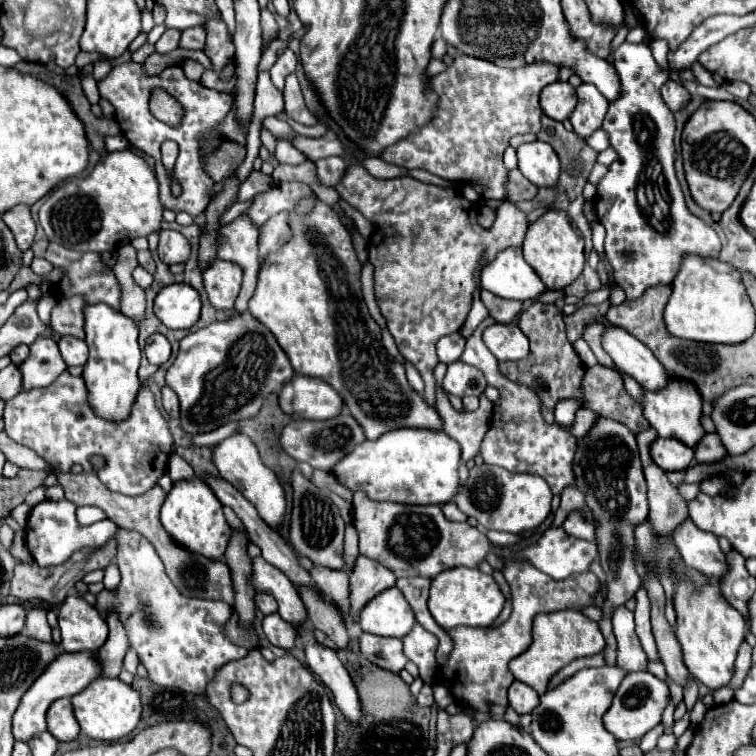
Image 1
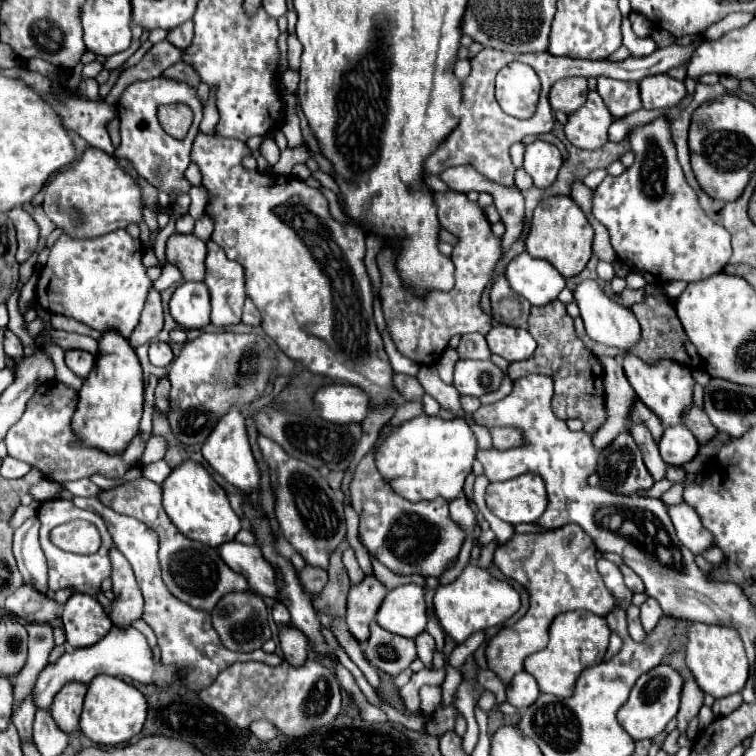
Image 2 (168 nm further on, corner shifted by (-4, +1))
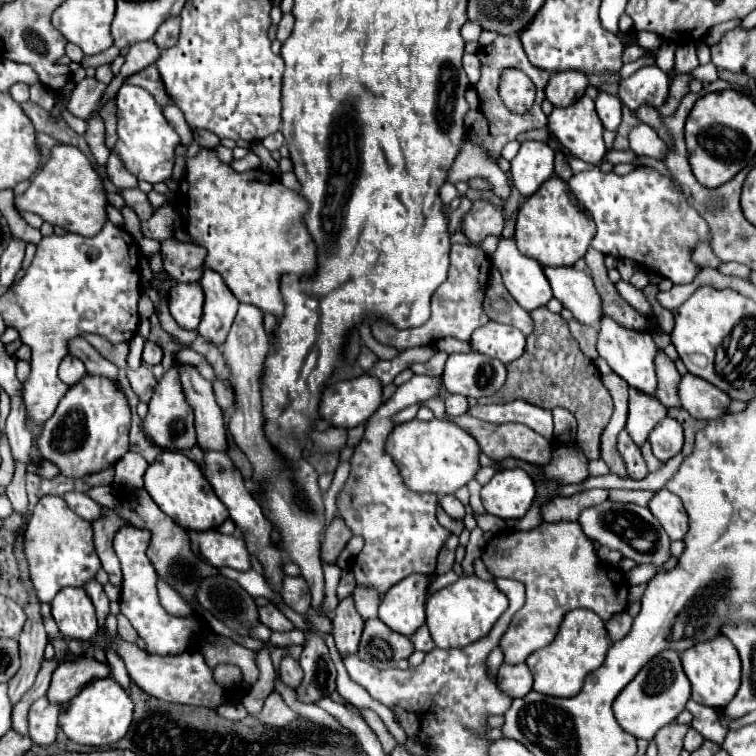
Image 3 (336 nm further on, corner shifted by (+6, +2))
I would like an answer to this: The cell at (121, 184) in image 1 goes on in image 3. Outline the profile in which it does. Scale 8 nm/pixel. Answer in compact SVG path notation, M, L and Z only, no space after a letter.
M70 144L54 146L48 162L40 168L40 172L32 178L28 190L18 196L14 204L20 210L36 212L44 222L62 226L64 230L82 236L96 236L108 220L108 198L102 176L98 174L96 166L90 164L88 156L84 156L84 152Z

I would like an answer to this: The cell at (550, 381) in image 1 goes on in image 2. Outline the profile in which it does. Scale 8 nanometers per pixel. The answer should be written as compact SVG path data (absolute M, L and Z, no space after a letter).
M558 299L542 307L532 307L528 331L538 341L538 347L532 357L518 363L510 363L508 377L512 381L518 381L522 379L522 375L530 375L530 373L548 375L554 381L554 397L552 397L554 415L560 419L568 419L568 417L582 419L588 435L592 435L608 417L604 405L604 375L598 357L576 337L574 321L566 313L564 303Z

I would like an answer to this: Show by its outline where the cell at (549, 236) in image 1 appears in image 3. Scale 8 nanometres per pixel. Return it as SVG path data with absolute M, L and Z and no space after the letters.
M552 176L524 200L516 216L514 240L522 254L536 258L542 266L574 266L586 254L594 232L592 218L572 198L568 184Z

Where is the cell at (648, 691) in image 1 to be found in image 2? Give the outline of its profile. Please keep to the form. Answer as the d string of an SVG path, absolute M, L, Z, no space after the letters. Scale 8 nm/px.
M660 665L654 667L652 671L648 671L646 675L642 675L628 701L622 705L622 709L618 711L618 721L620 725L628 731L630 737L634 737L636 741L640 739L654 739L656 735L660 735L666 725L676 717L678 707L680 707L680 693L682 693L682 685L684 685L684 677L680 675L678 669L674 669L672 665Z

